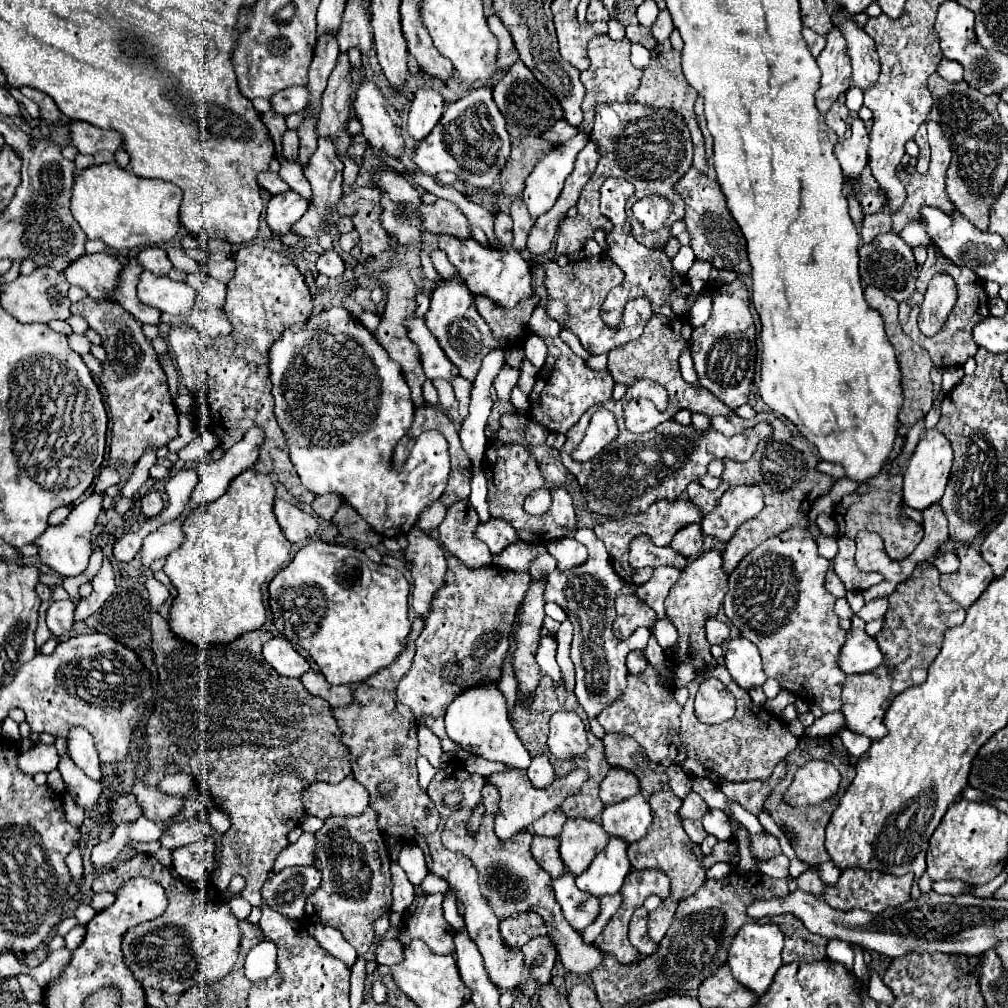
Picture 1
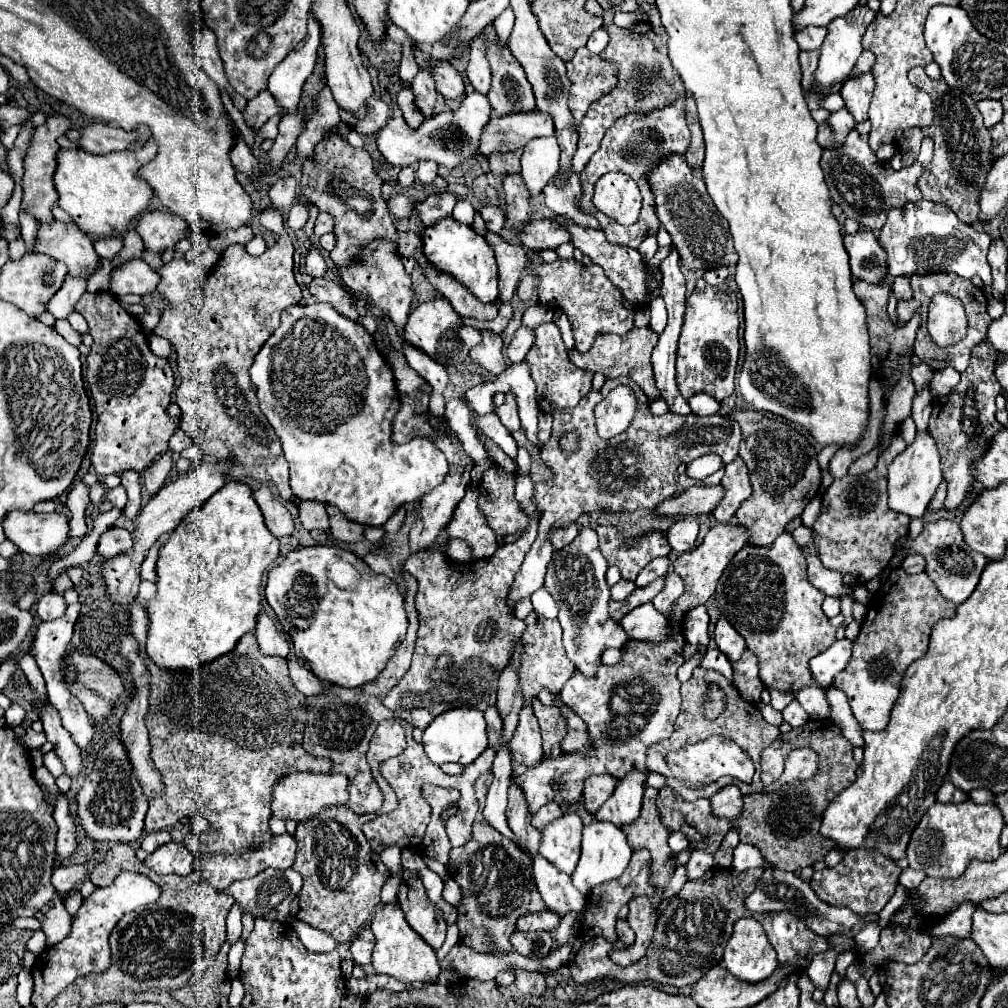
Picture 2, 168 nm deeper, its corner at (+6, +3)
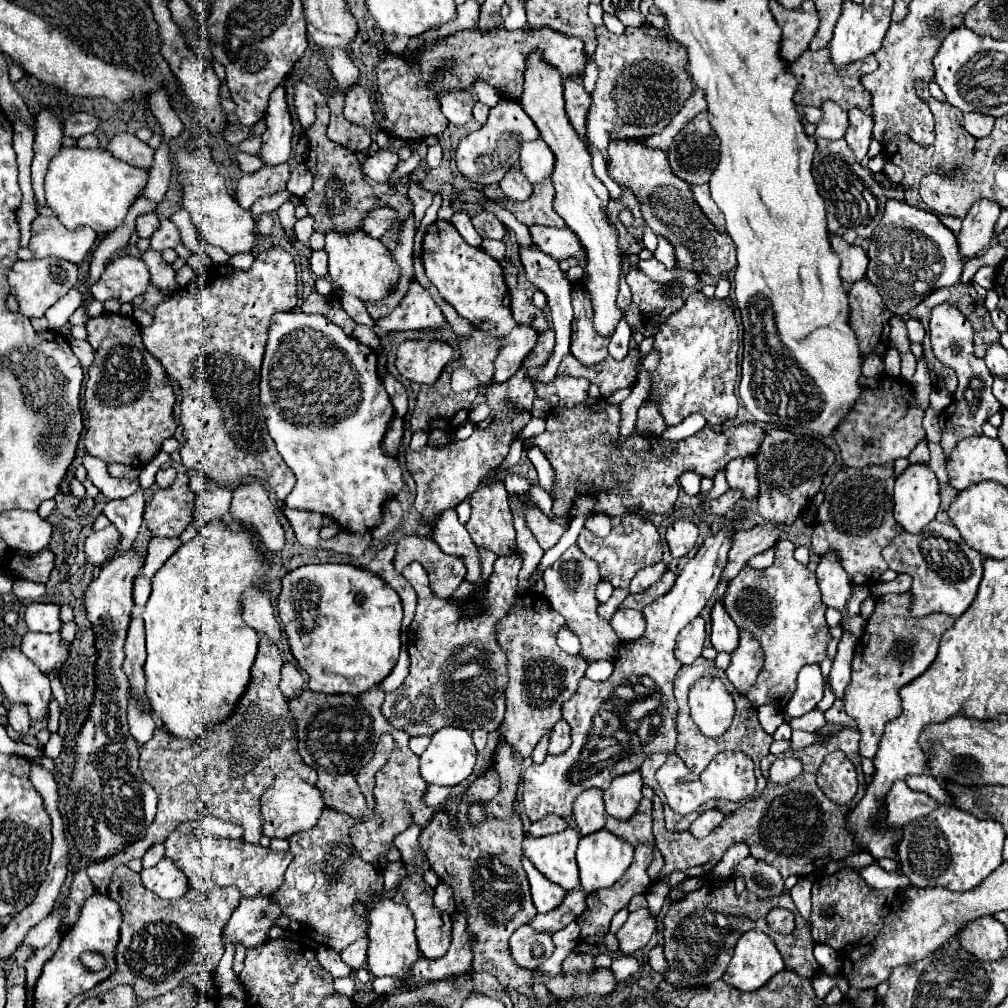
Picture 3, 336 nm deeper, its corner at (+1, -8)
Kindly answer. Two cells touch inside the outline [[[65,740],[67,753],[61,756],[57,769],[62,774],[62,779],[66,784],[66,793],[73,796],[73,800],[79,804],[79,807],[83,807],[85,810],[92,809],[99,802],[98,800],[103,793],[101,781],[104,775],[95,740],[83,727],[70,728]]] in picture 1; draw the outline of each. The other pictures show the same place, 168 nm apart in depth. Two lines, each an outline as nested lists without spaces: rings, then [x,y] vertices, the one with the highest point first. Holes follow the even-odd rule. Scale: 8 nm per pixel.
[[[73,727],[68,731],[65,738],[67,743],[67,753],[69,753],[74,764],[78,765],[89,778],[102,781],[104,772],[99,761],[95,740],[85,728]]]
[[[69,753],[62,755],[59,762],[57,769],[66,784],[66,793],[73,796],[75,803],[85,810],[95,807],[103,793],[101,781],[89,778],[78,765],[74,764]]]

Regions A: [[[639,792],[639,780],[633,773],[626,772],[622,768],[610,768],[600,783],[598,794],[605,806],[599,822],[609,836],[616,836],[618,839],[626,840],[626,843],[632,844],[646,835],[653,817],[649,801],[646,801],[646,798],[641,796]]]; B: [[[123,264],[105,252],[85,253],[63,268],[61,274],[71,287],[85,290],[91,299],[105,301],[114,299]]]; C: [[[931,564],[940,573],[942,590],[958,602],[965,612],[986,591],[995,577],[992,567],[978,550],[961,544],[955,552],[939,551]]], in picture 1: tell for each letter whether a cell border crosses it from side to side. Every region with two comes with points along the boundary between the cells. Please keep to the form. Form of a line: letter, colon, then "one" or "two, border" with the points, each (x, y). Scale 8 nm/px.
A: two, border (638, 793), (621, 801), (605, 807)
B: one
C: two, border (955, 552), (954, 554), (958, 561), (957, 567), (953, 571), (940, 573)

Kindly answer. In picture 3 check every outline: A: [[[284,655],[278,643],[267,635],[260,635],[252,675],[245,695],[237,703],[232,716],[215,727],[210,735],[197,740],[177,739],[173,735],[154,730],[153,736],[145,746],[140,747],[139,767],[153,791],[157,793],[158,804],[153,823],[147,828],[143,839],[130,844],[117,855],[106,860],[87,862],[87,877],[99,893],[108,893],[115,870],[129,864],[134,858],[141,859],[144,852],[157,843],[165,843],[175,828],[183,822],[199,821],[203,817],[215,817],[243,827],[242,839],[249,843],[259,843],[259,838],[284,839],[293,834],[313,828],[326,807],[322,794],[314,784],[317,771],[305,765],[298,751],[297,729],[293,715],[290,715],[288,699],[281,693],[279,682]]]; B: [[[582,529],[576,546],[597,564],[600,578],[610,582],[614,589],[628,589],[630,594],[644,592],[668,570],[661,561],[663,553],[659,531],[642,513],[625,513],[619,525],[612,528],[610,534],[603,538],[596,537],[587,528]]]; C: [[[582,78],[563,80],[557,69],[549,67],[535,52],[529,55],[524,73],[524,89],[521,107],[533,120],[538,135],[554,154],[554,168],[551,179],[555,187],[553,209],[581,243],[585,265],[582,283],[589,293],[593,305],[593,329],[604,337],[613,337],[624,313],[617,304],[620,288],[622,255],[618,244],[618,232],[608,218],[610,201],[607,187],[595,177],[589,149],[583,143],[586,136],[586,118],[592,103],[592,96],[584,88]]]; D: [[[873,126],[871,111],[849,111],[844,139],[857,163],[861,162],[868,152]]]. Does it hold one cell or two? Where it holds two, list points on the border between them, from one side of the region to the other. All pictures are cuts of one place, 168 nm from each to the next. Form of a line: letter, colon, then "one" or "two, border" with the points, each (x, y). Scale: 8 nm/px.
A: two, border (313, 785), (292, 769), (284, 769), (279, 772), (260, 795), (260, 832), (262, 834)
B: two, border (660, 561), (655, 561), (641, 568), (630, 579), (628, 589)
C: two, border (563, 80), (564, 111), (568, 122), (581, 139)
D: one

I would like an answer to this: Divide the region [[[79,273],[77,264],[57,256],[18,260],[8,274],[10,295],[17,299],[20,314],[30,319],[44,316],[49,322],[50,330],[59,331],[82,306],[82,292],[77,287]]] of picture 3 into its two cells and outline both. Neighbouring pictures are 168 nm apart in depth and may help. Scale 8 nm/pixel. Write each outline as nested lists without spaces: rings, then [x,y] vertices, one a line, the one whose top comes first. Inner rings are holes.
[[[57,256],[43,259],[31,257],[18,260],[8,274],[10,295],[17,299],[20,314],[27,318],[42,317],[46,310],[57,303],[69,290],[76,288],[79,277],[78,265]]]
[[[76,286],[46,310],[44,317],[49,322],[50,330],[59,331],[69,323],[70,316],[82,306],[81,296],[82,292]]]

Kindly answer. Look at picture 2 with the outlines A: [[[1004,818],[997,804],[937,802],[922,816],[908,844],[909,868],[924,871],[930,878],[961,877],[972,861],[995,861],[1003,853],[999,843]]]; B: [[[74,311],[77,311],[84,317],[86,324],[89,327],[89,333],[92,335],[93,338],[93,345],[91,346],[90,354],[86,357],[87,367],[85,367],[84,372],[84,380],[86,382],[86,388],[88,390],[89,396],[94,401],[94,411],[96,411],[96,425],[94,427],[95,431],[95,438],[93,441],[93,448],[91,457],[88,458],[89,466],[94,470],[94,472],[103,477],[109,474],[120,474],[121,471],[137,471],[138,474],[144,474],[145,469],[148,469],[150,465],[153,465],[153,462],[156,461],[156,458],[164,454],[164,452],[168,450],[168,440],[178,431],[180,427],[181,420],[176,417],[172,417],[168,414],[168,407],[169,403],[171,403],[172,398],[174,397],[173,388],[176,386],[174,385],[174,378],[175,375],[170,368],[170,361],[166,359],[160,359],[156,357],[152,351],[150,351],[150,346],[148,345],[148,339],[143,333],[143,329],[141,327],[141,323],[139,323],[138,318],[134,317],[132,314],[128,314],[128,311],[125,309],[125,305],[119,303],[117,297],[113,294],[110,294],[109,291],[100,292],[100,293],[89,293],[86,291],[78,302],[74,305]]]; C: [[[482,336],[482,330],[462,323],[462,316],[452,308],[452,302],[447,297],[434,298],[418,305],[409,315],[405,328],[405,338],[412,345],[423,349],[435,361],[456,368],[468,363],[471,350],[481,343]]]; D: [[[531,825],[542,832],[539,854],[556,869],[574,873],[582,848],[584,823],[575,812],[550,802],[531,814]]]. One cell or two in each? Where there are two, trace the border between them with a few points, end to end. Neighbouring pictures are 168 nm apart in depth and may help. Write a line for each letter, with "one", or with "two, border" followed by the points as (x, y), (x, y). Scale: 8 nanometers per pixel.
A: one
B: one
C: one
D: two, border (564, 809), (553, 820), (542, 831)

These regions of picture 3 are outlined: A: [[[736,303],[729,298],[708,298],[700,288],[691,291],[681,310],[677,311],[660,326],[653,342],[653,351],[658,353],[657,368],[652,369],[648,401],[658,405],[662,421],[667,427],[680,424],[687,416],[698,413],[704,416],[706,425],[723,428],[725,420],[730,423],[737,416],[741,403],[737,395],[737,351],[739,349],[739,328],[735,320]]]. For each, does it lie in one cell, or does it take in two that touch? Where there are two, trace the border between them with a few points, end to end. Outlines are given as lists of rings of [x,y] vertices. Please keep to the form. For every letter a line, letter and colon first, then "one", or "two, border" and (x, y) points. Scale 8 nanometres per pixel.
A: one

